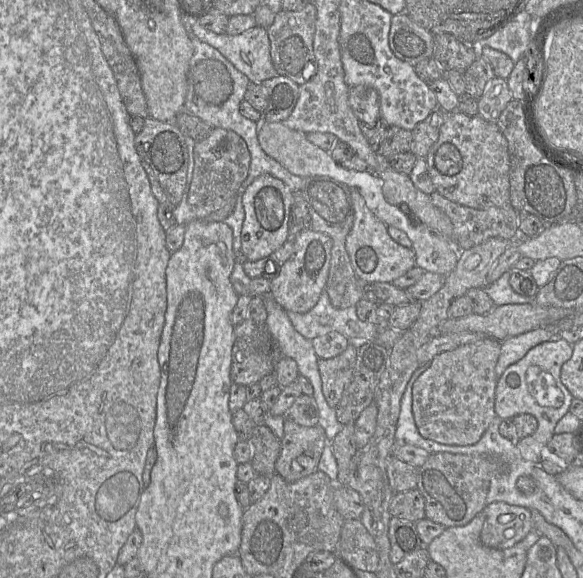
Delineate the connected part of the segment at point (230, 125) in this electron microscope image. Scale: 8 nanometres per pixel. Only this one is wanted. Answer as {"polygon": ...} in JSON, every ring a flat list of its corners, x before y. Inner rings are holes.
{"polygon":[[189,29,189,38,194,47,194,53,189,62,187,73,187,93,184,101,184,111,191,113,209,124,212,128,232,130,244,139,250,152,251,162,247,178,240,186,232,213,223,221,232,229,233,251,241,250,241,231,245,218,241,202,243,191,260,175,269,174,285,183,294,192,301,190,304,178,290,173,285,167,261,148,258,141,259,122,254,122,240,113,240,104,250,80,239,72,217,49,199,40]]}

